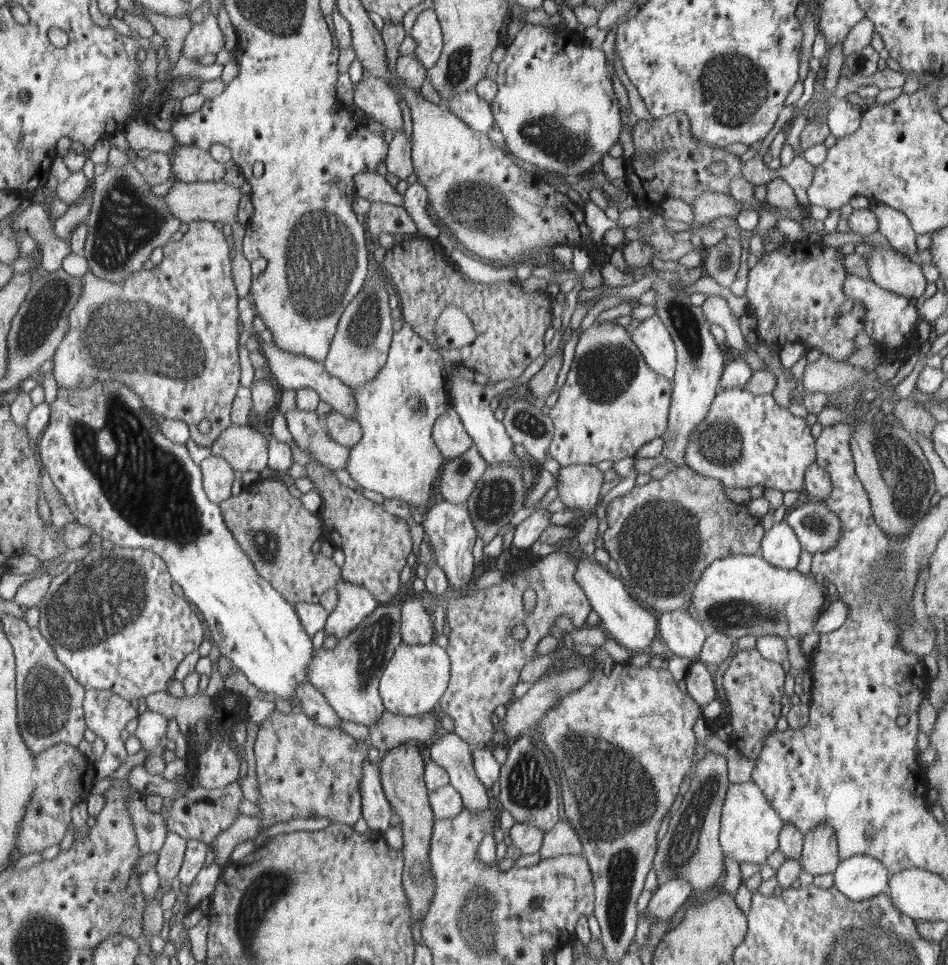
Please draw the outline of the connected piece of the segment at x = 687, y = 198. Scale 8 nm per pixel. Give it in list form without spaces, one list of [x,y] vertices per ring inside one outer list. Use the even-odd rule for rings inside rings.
[[[673,113],[664,117],[655,118],[652,122],[640,120],[634,127],[634,149],[638,153],[654,153],[654,158],[629,159],[625,178],[629,190],[634,192],[633,197],[637,207],[659,212],[660,205],[668,198],[680,198],[684,202],[692,203],[705,190],[719,190],[724,194],[731,194],[730,179],[742,177],[742,160],[736,154],[729,154],[716,145],[706,144],[705,141],[692,136],[688,126],[688,116],[683,113]],[[716,162],[726,164],[724,175],[714,175],[712,166]]]

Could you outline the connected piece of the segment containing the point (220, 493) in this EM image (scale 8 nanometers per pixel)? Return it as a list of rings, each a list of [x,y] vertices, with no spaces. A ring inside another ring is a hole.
[[[208,455],[200,466],[203,466],[203,489],[213,503],[228,501],[230,488],[234,484],[234,470],[227,459],[220,455]]]

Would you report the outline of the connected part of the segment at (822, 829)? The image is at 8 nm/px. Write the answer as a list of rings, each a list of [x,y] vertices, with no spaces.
[[[823,822],[809,830],[803,840],[801,867],[814,877],[832,874],[840,862],[835,830]]]

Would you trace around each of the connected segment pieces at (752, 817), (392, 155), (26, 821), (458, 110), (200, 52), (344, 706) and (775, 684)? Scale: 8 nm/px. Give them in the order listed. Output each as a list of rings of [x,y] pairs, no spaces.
[[[752,780],[730,783],[721,808],[719,843],[723,854],[737,863],[764,864],[776,850],[779,850],[779,832],[785,822],[766,795]]]
[[[403,129],[394,134],[394,138],[388,146],[384,163],[388,172],[400,179],[395,189],[400,195],[404,195],[409,187],[406,179],[413,173],[413,163],[411,160],[411,142]]]
[[[59,743],[43,750],[42,753],[36,755],[35,763],[37,785],[25,815],[20,821],[19,839],[15,842],[17,857],[34,852],[42,853],[49,846],[60,844],[68,826],[72,824],[72,808],[76,806],[78,800],[90,794],[94,774],[97,774],[97,770],[94,770],[88,758],[82,756],[80,750],[70,743]]]
[[[474,89],[452,96],[445,106],[474,131],[487,134],[493,129],[495,118],[491,104],[480,98]]]
[[[212,12],[200,23],[194,23],[184,39],[181,52],[186,58],[202,59],[206,54],[217,55],[224,48],[222,31],[218,27],[217,17]]]
[[[379,606],[348,637],[338,641],[333,650],[325,650],[322,646],[312,651],[313,661],[307,670],[308,682],[324,694],[340,719],[368,728],[382,719],[386,710],[380,696],[379,682],[387,662],[401,644],[401,617],[398,606]]]
[[[756,648],[740,650],[732,658],[723,676],[726,700],[730,704],[732,736],[730,741],[742,756],[755,760],[760,754],[763,738],[776,730],[781,715],[782,696],[784,693],[784,669],[778,662],[764,659]]]

